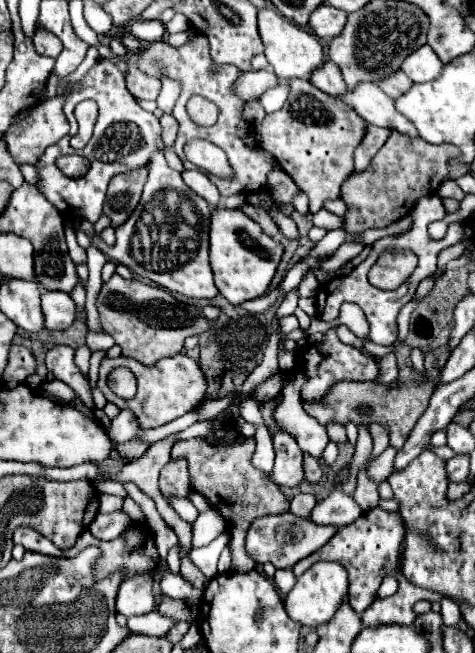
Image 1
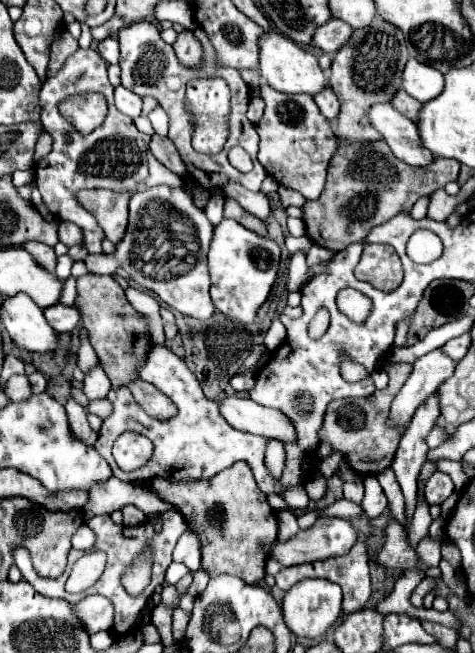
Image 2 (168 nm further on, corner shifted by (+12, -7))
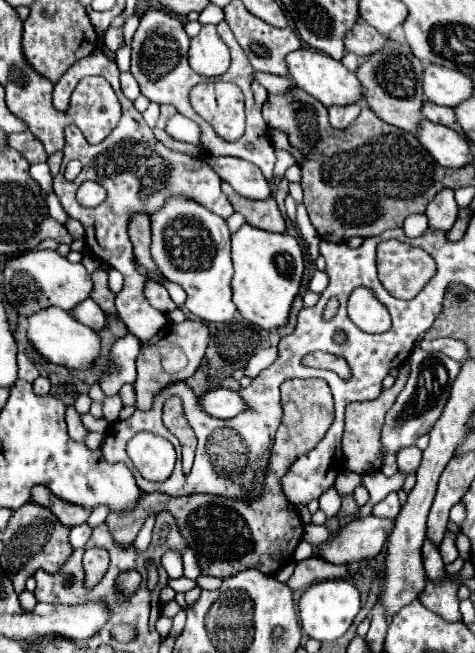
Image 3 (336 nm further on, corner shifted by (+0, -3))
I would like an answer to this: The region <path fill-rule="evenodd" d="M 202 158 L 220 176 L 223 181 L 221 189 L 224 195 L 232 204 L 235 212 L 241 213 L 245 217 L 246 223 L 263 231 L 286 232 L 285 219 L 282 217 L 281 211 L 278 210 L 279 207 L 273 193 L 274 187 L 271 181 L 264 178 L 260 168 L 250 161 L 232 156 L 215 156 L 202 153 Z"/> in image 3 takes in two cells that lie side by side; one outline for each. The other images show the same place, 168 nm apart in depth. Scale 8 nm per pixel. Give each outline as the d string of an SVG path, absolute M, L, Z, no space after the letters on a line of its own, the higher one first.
M202 153L202 158L208 166L216 171L223 182L230 184L233 191L237 191L239 195L243 195L247 199L266 199L274 192L274 187L271 181L266 180L264 174L260 171L260 168L253 163L250 163L250 161L232 156L215 156L205 153Z
M225 182L221 183L221 189L235 212L241 213L245 217L246 223L252 227L273 233L286 232L285 219L278 210L274 193L266 199L255 200L239 195L237 191L232 190L230 184Z

